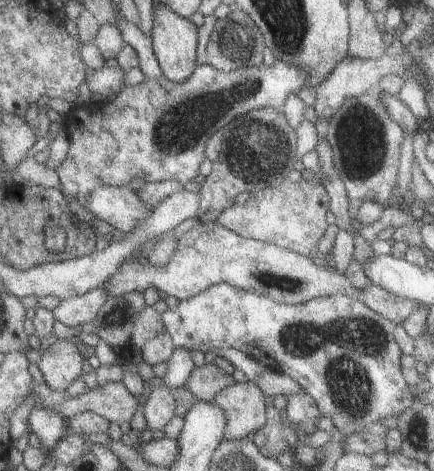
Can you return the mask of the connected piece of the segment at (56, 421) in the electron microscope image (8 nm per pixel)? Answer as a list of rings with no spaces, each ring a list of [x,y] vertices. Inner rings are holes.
[[[35,406],[28,416],[27,424],[29,431],[38,436],[40,448],[46,452],[54,450],[56,444],[69,433],[64,416],[60,412],[56,412],[56,410],[50,410],[50,408],[38,408],[38,406]]]

